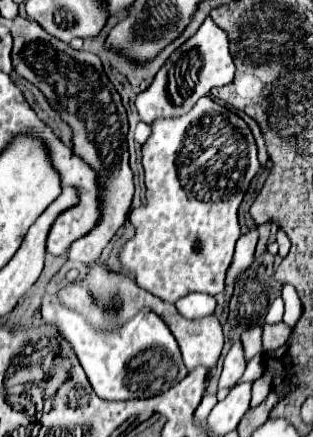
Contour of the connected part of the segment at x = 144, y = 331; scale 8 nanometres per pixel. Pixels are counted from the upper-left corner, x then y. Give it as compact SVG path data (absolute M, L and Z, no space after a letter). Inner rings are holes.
M55 294L43 296L41 312L44 323L56 327L60 337L64 337L72 345L92 389L106 401L148 399L168 391L188 375L174 335L170 333L166 323L148 309L142 309L134 319L124 323L124 327L116 327L110 331L98 331L90 327L80 313L62 307ZM134 359L138 361L138 369L132 367Z

